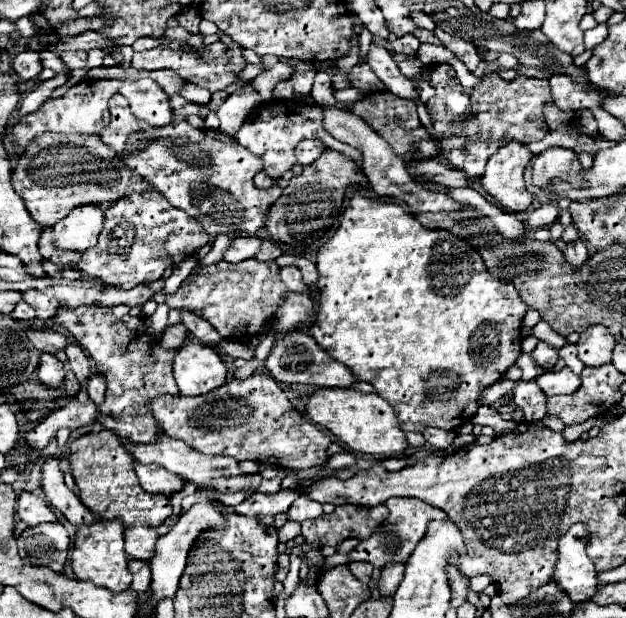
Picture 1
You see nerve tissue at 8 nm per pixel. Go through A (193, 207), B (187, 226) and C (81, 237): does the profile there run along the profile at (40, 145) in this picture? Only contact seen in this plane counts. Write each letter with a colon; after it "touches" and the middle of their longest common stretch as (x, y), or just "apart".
A: touches (125, 163)
B: touches (127, 196)
C: touches (78, 207)

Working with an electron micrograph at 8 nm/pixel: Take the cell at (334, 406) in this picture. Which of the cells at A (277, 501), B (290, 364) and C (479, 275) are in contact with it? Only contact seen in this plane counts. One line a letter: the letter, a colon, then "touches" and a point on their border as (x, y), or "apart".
A: apart
B: touches (335, 387)
C: touches (393, 409)

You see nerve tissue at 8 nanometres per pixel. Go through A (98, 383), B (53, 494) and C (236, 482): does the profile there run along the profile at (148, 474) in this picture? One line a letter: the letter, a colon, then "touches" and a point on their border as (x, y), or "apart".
A: apart
B: apart
C: touches (163, 467)

